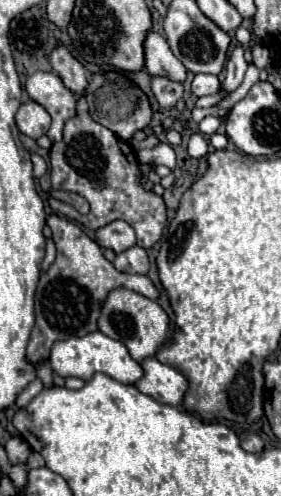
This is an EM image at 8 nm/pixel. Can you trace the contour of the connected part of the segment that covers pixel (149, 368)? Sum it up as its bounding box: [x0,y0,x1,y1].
[135,358,187,406]

